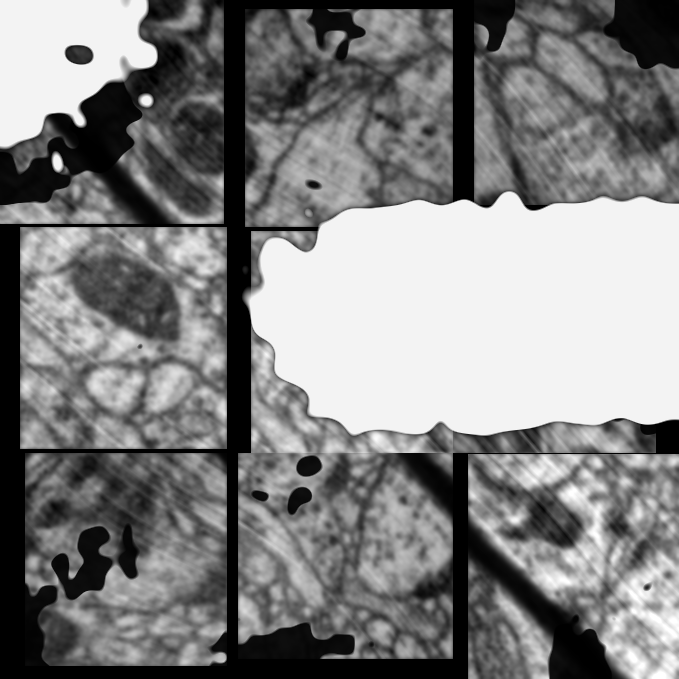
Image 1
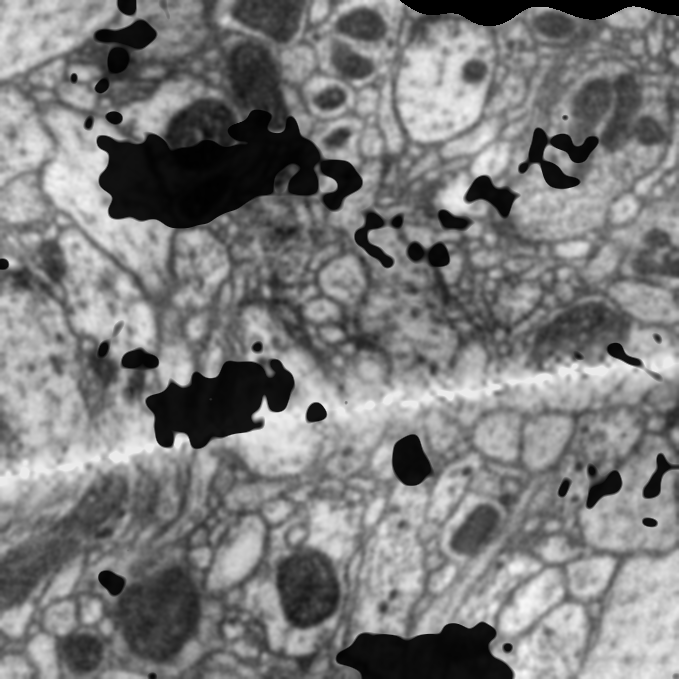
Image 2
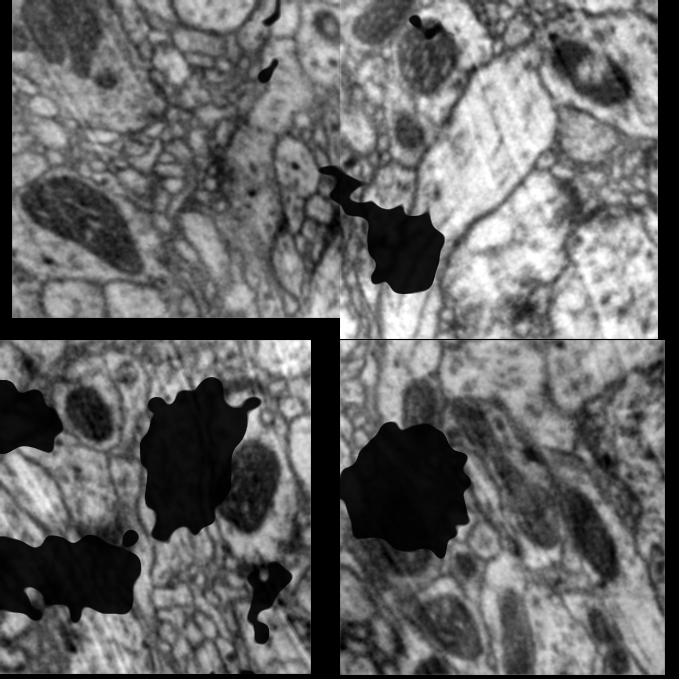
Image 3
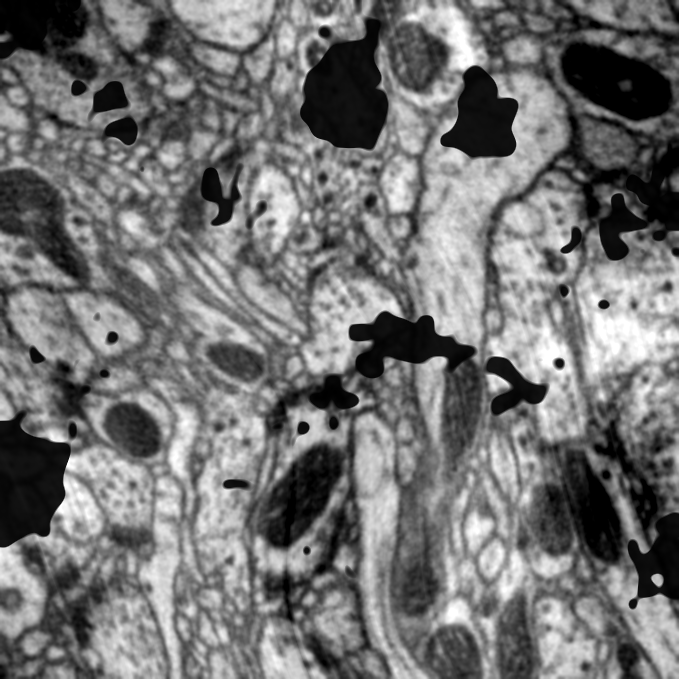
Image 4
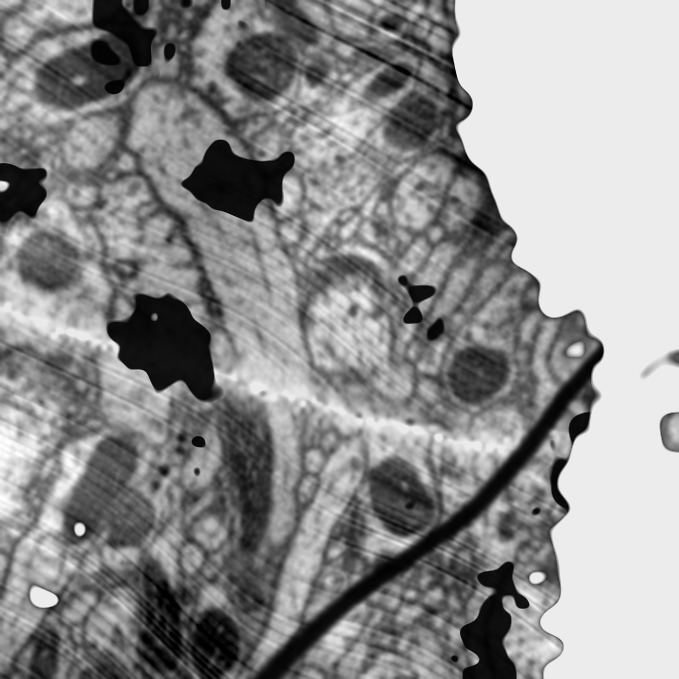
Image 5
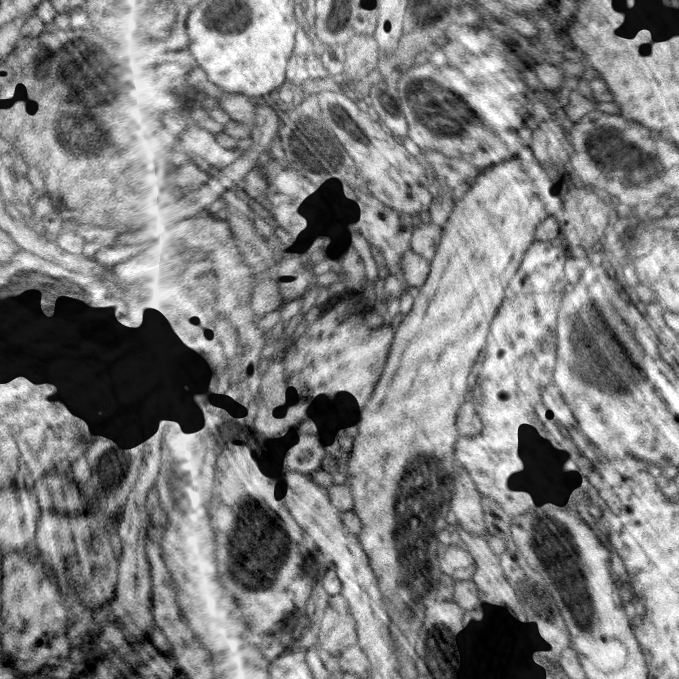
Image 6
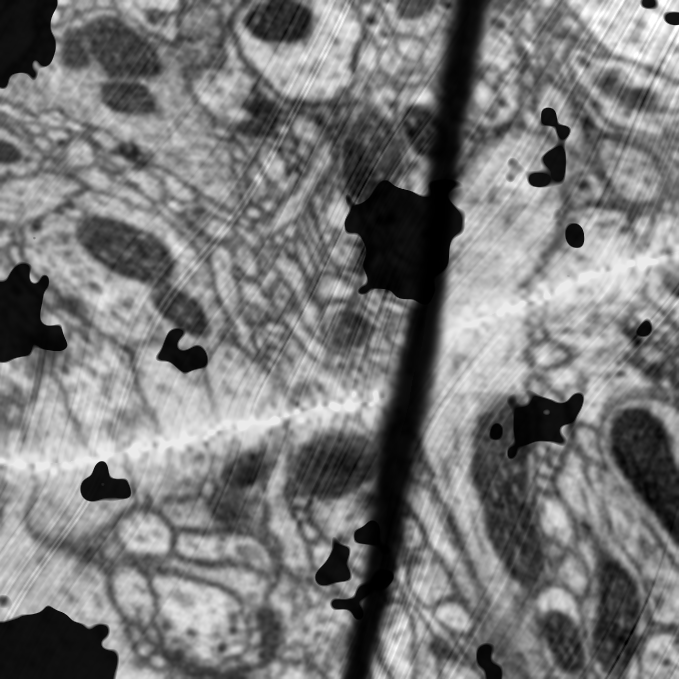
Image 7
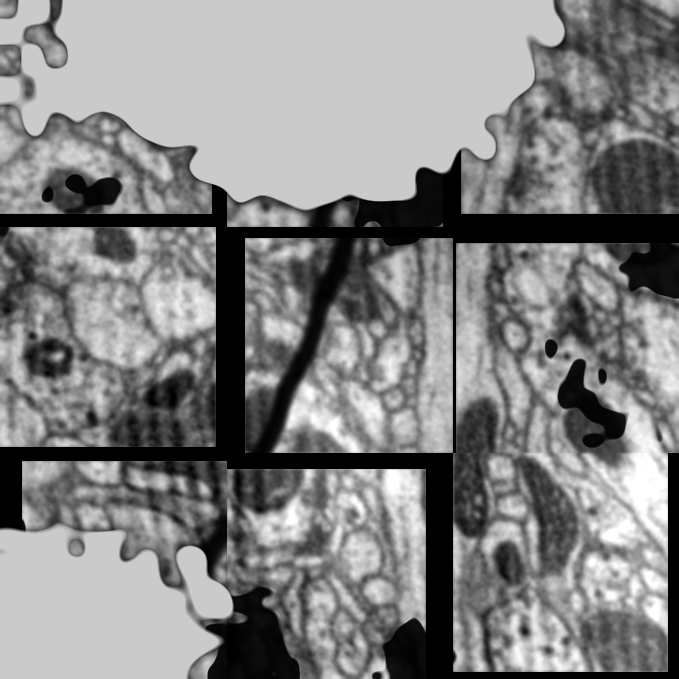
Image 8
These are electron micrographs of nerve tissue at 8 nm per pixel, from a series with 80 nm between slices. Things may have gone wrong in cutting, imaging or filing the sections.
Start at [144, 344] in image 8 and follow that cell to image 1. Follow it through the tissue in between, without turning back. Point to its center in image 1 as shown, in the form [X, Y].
[119, 388]

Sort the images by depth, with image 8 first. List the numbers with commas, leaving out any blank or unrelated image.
8, 7, 6, 5, 4, 3, 2, 1

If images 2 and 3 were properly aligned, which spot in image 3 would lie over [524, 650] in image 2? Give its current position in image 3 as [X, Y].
[33, 527]

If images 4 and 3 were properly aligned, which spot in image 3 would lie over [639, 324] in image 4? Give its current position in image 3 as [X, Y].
[623, 326]

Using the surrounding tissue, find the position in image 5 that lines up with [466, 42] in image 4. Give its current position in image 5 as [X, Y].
[207, 48]

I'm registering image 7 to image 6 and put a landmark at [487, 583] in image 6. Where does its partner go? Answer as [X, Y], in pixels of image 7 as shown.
[594, 552]

